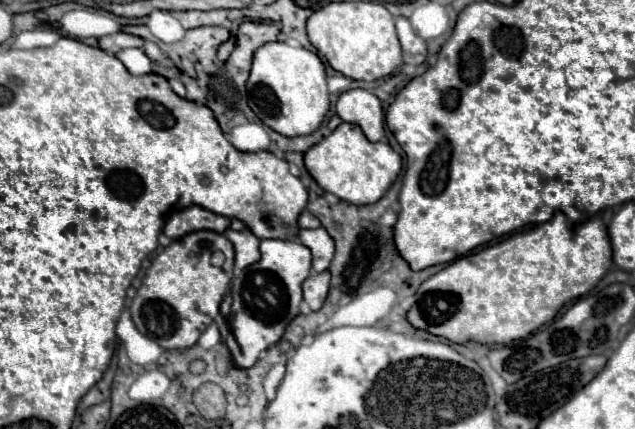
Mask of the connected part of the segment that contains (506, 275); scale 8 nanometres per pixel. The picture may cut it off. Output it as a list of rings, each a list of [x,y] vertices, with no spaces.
[[[562,213],[540,223],[528,231],[514,233],[504,241],[484,247],[468,257],[458,257],[448,267],[426,279],[416,291],[416,307],[408,311],[406,319],[414,329],[446,337],[452,343],[480,343],[480,345],[508,345],[526,339],[544,323],[552,321],[562,305],[588,293],[612,265],[612,247],[602,219],[594,217],[580,227],[568,229]]]

